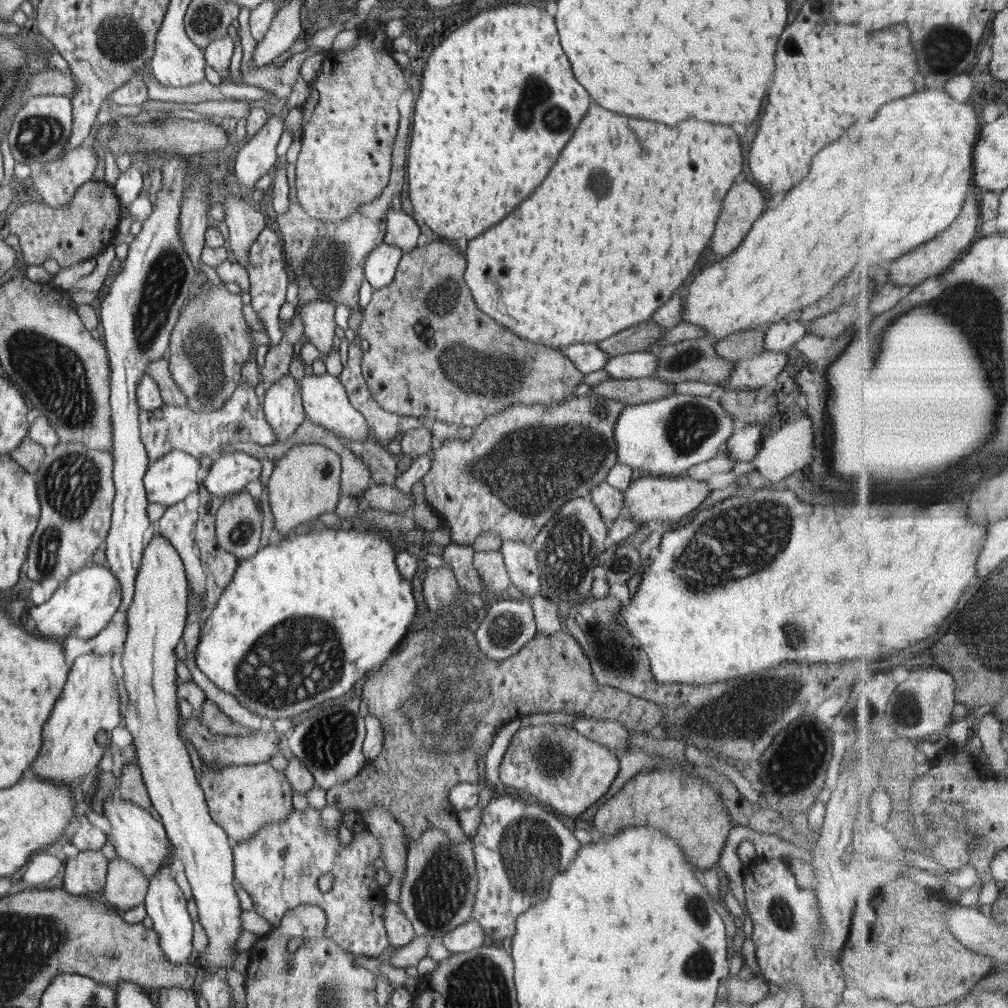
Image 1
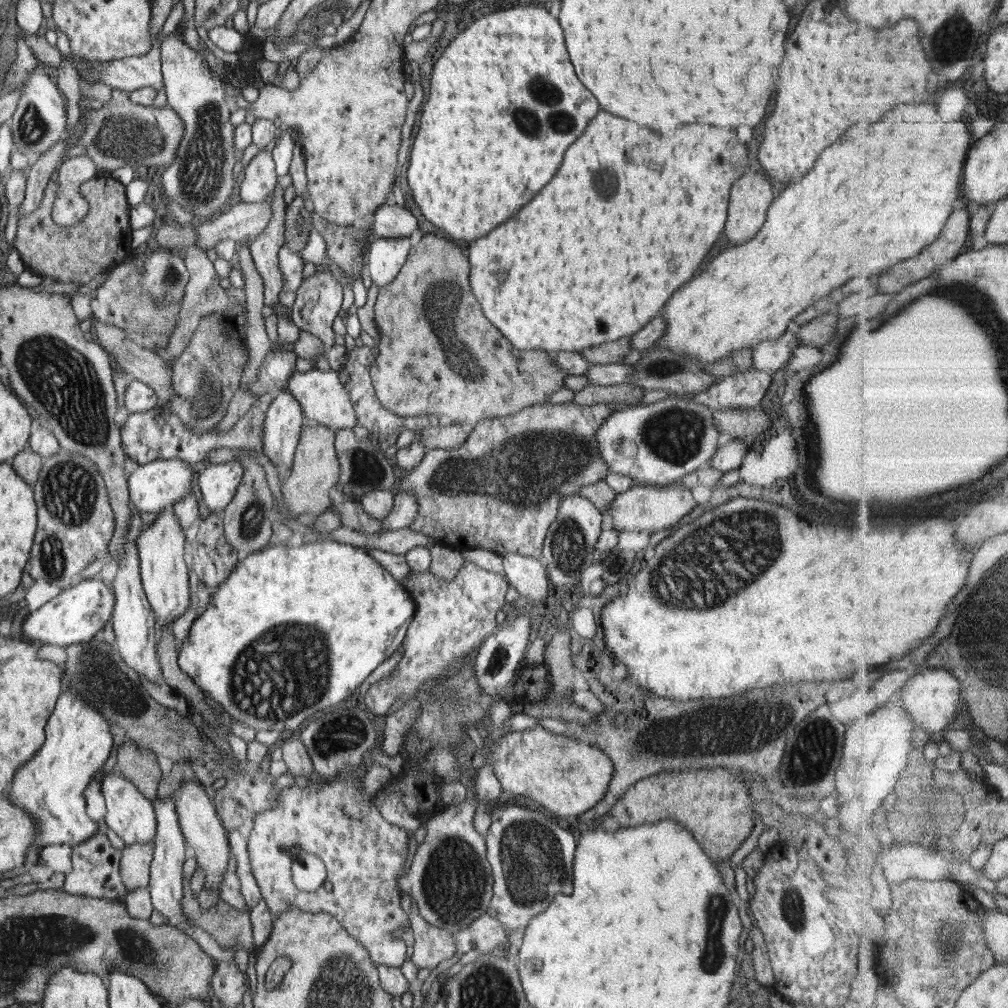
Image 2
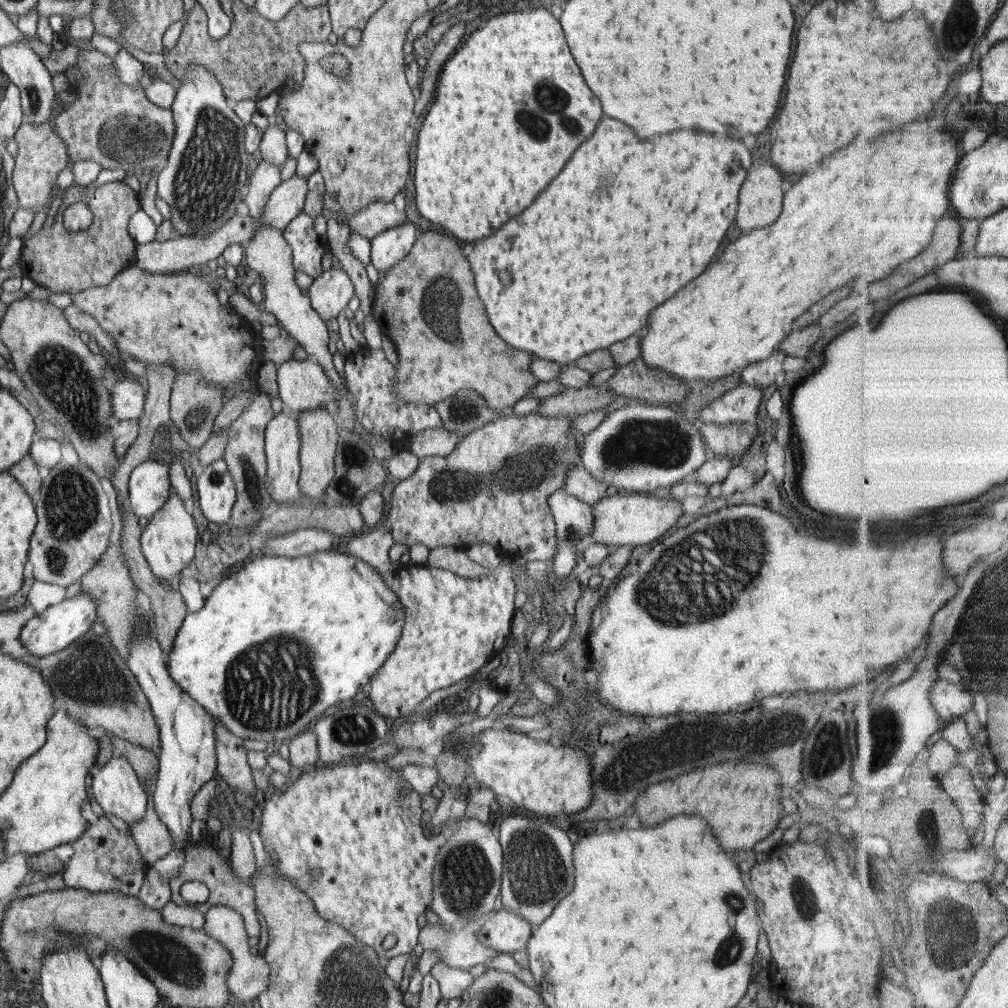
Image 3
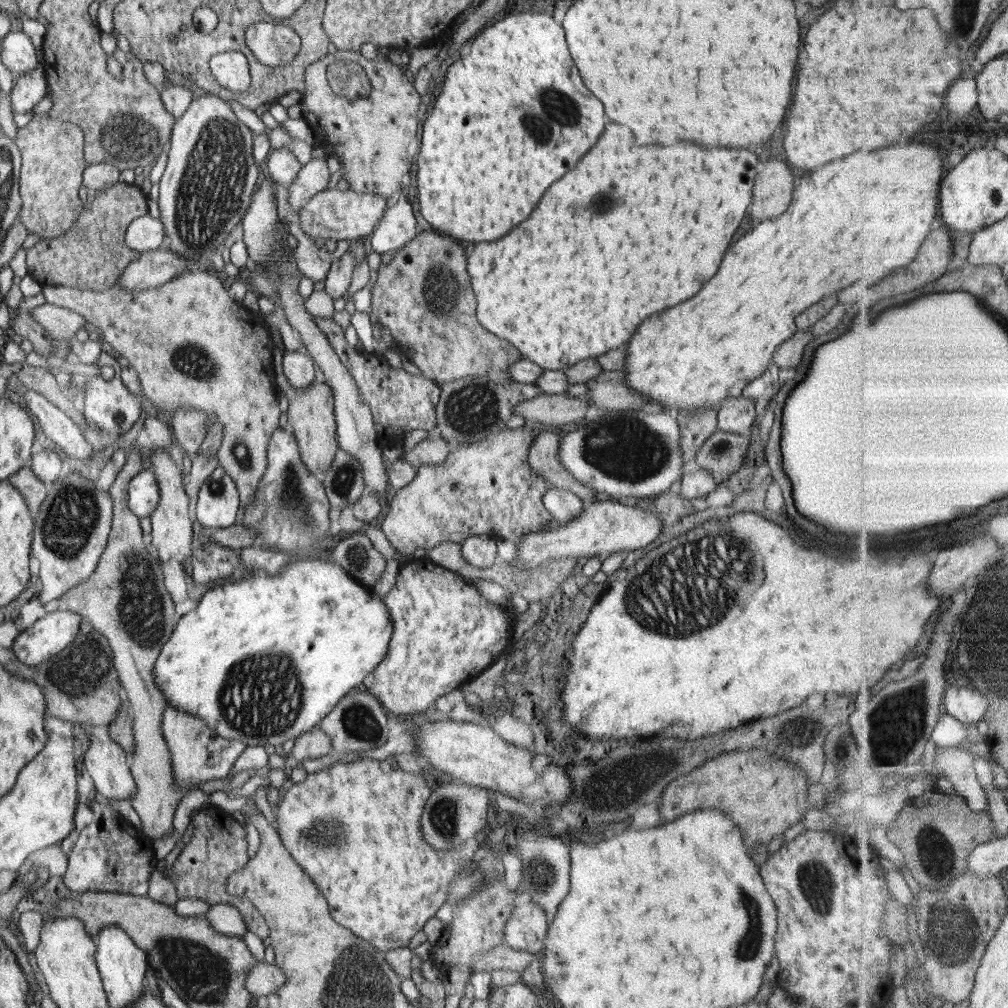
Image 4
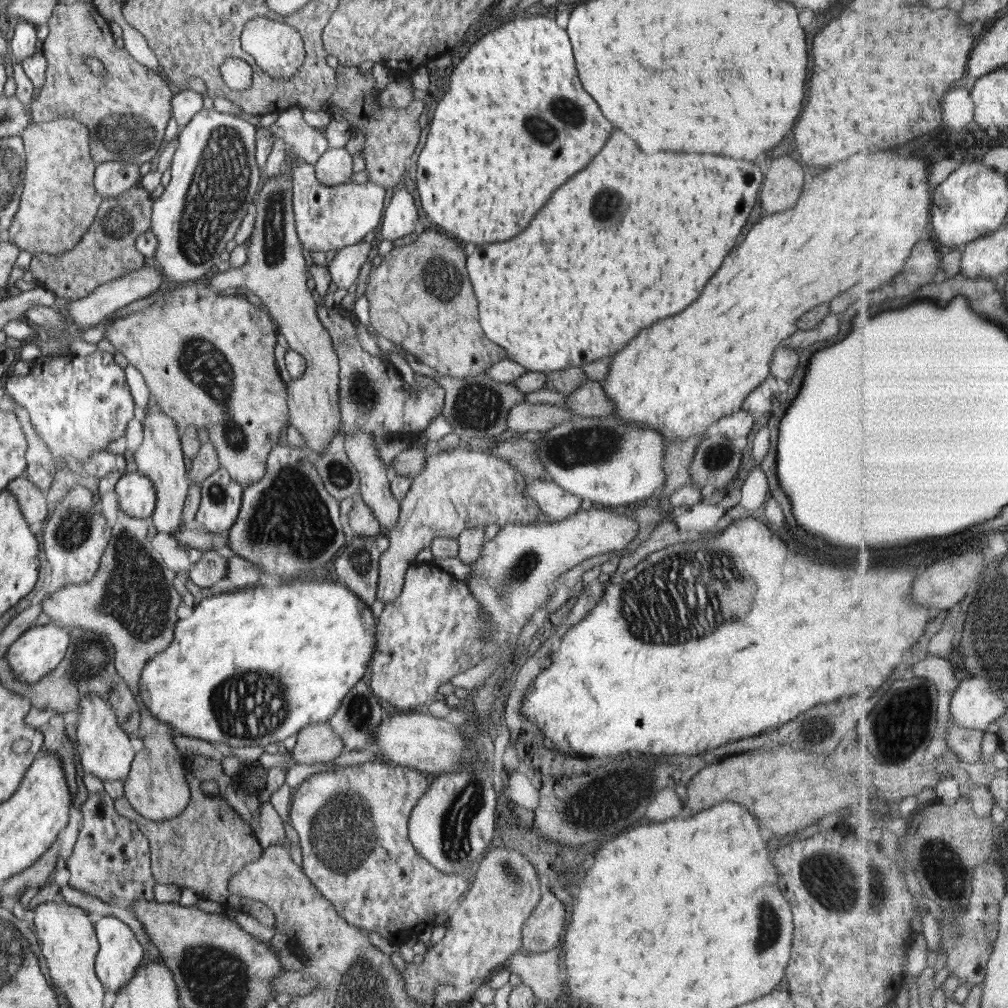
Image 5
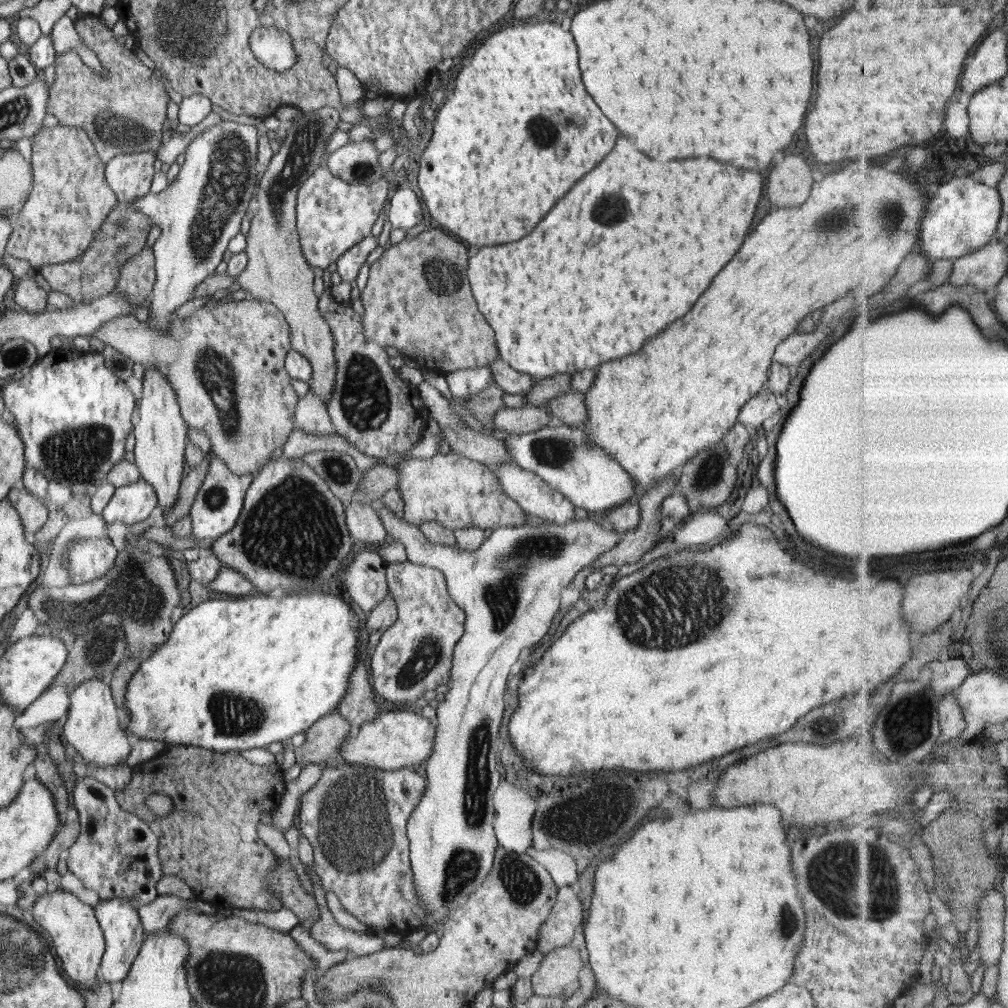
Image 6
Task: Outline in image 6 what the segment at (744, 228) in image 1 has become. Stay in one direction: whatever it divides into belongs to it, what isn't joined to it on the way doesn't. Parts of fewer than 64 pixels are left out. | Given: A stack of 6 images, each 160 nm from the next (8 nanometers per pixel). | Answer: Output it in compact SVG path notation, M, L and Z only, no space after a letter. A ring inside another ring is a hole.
M786 156L772 172L768 172L766 196L772 204L802 204L812 188L810 166L800 156Z

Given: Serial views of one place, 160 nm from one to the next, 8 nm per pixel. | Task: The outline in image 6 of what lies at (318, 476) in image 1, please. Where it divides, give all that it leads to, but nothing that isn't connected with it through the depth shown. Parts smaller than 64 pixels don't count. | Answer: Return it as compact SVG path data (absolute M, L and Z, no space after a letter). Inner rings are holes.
M322 107L318 110L303 112L302 120L294 121L286 125L286 137L281 140L281 147L273 154L268 168L262 174L262 181L256 192L256 202L258 210L251 219L249 232L247 233L247 254L246 268L236 276L241 288L248 292L249 297L272 303L287 320L291 332L291 348L305 356L312 365L312 379L308 381L310 392L314 392L318 398L322 399L324 406L328 408L330 396L336 382L336 363L334 352L334 339L331 327L320 314L318 306L319 297L313 289L315 278L319 275L315 269L307 263L304 258L299 243L297 231L297 194L301 184L304 184L314 172L324 164L326 157L326 142L333 132L338 129L340 124L339 110L332 107Z

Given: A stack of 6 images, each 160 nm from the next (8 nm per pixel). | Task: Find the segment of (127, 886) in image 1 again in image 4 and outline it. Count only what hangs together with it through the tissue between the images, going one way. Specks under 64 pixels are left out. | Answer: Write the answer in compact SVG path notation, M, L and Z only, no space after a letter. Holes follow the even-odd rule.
M135 442L130 448L128 460L123 461L115 481L110 486L114 514L112 530L108 537L106 548L100 555L98 566L90 575L90 578L77 584L61 596L60 609L77 612L84 621L92 624L94 631L98 631L108 639L112 649L114 667L118 671L119 683L127 692L128 700L130 701L129 711L133 717L135 749L133 754L129 756L129 767L136 783L136 792L135 795L131 796L131 804L138 813L140 822L142 822L142 830L140 832L146 836L150 847L154 840L157 838L161 839L163 836L167 837L171 830L174 829L172 825L174 812L178 808L178 802L184 798L184 795L189 790L200 789L208 794L212 794L217 790L223 790L228 793L235 788L242 788L251 776L257 775L257 770L244 770L244 772L237 772L232 778L212 779L210 782L202 782L200 785L190 785L189 787L177 787L175 785L172 753L169 751L161 731L161 716L164 714L167 702L163 698L162 692L155 687L153 667L160 649L171 637L177 625L178 617L176 616L176 602L174 602L170 592L164 585L163 572L157 572L156 562L158 562L158 556L149 547L144 545L144 534L140 527L140 520L128 508L129 482L133 476L136 476L136 474L143 470L142 457L140 457L138 452L139 450L136 448Z

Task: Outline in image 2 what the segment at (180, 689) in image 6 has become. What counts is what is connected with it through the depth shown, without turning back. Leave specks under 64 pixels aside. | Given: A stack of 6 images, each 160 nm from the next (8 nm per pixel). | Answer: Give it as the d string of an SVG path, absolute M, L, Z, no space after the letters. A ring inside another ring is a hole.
M331 538L316 540L313 543L306 543L300 547L287 548L283 542L250 553L244 560L240 561L236 568L218 586L218 592L212 593L207 608L202 614L194 619L188 636L181 642L179 648L179 667L197 684L197 687L207 696L213 698L225 710L225 714L242 722L248 728L254 728L257 732L261 730L275 730L285 737L296 734L303 726L306 718L313 718L318 711L334 706L342 700L351 699L352 693L382 664L400 648L410 622L412 622L416 605L413 598L405 587L398 580L394 580L388 572L371 554L369 549L354 547L346 543L338 543ZM294 630L306 632L300 638L294 636ZM292 646L300 646L300 650L292 650ZM290 648L290 650L288 650ZM266 668L266 670L260 670ZM234 678L242 680L234 680ZM268 714L268 718L266 718Z

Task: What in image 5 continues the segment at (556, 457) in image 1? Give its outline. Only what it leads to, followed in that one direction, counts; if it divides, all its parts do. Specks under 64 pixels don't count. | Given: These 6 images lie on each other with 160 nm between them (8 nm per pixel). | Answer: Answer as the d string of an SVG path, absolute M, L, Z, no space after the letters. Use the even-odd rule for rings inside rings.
M462 446L454 451L428 456L423 469L411 479L411 487L399 503L396 525L390 527L390 546L379 558L377 599L385 605L396 600L403 589L407 568L414 564L420 550L431 546L432 539L456 539L464 529L468 529L468 502L482 484L486 488L490 486L490 500L500 500L500 514L496 512L500 528L508 524L533 525L544 520L536 501L523 494L526 478L515 466L494 457L492 452L472 452Z

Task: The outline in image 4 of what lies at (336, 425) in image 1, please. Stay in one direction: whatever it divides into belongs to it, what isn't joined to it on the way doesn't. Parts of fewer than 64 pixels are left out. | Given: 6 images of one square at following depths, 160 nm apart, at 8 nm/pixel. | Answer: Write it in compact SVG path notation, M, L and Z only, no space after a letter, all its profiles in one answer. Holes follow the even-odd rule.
M302 350L285 351L283 354L283 371L288 383L294 390L308 388L316 380L316 364Z

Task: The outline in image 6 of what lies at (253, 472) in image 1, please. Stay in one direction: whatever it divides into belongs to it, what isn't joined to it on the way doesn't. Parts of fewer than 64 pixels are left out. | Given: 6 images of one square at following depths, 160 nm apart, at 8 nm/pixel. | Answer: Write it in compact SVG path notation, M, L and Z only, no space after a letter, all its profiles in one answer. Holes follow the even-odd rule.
M213 456L204 482L200 485L190 509L192 536L197 540L216 540L230 532L240 517L246 491L254 475L237 475L230 471L218 456Z

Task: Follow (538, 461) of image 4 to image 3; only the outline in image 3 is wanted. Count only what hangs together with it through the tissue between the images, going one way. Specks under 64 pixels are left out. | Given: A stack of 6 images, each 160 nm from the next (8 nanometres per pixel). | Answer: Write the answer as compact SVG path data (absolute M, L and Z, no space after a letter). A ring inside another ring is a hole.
M575 465L567 470L563 486L572 496L591 505L595 505L606 496L607 487L606 484L596 480L585 468Z

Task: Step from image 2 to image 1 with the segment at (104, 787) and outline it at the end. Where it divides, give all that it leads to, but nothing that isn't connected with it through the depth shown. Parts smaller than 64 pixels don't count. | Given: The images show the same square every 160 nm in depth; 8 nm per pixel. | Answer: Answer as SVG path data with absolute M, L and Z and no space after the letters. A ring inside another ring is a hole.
M119 795L108 798L103 804L103 816L110 823L108 840L114 845L118 858L134 864L146 880L152 880L160 868L171 866L172 845L167 837L162 821L152 817L149 810L143 809L135 802L124 800Z

